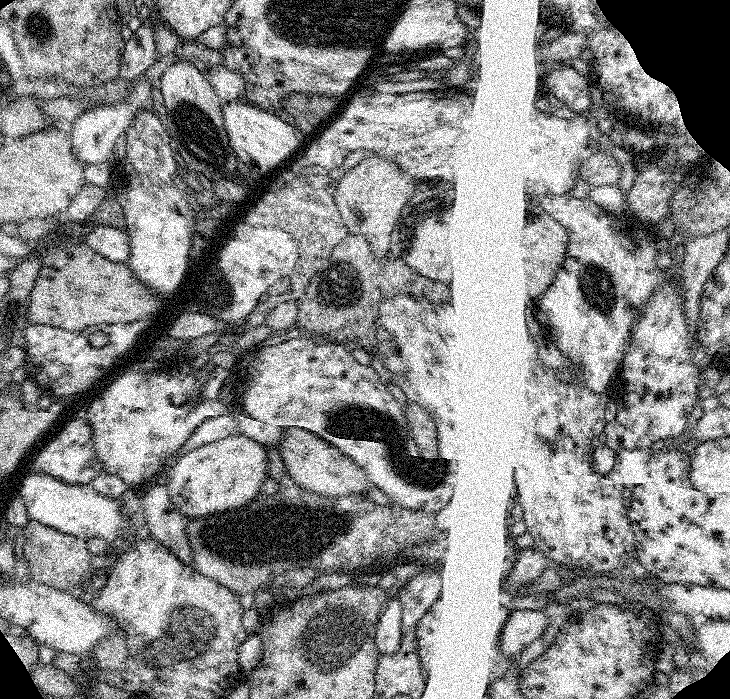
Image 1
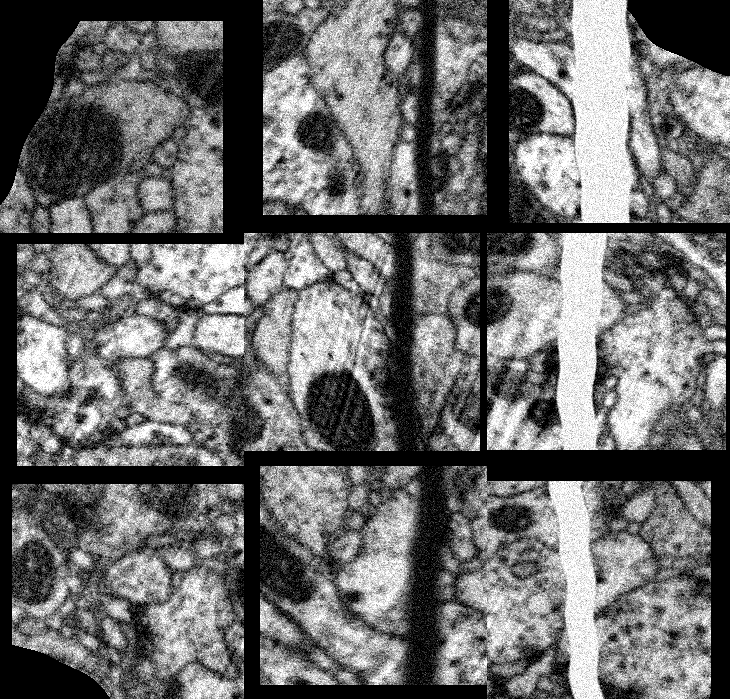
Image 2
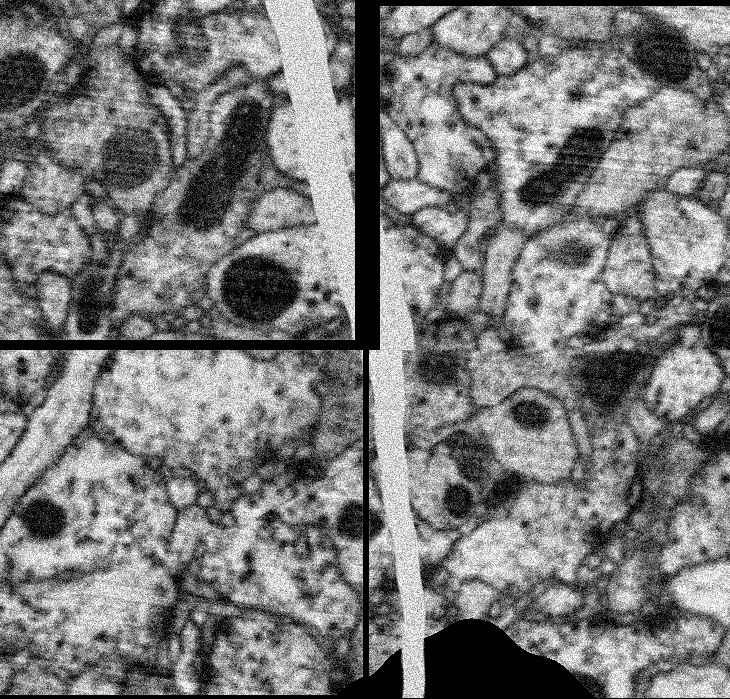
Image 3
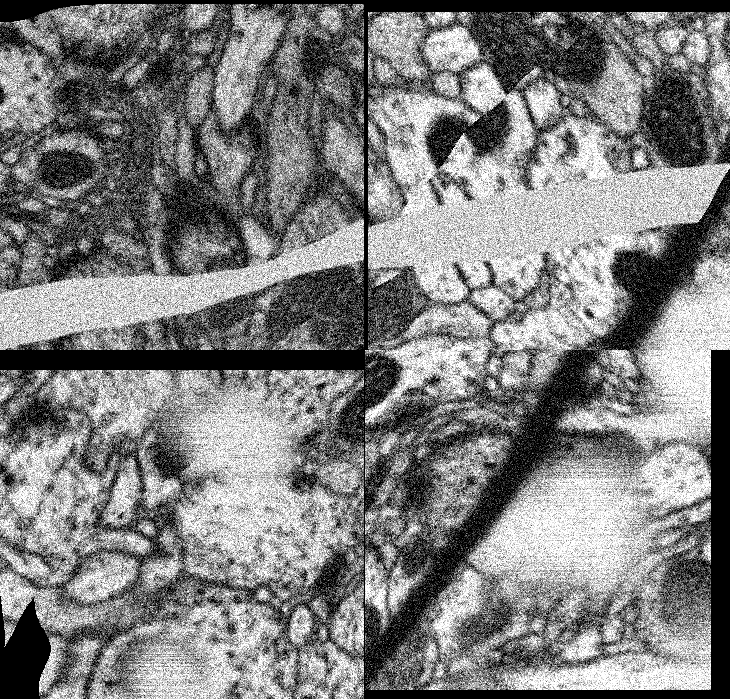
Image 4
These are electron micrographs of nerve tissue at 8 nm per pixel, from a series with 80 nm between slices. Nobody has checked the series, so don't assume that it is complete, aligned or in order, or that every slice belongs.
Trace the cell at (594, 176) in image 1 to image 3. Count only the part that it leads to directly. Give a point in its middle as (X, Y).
(475, 598)

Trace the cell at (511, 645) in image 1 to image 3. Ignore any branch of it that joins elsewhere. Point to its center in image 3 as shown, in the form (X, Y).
(55, 292)

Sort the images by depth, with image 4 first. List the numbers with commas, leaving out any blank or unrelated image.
4, 2, 3, 1

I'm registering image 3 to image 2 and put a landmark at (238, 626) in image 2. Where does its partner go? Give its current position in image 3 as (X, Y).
(62, 282)

